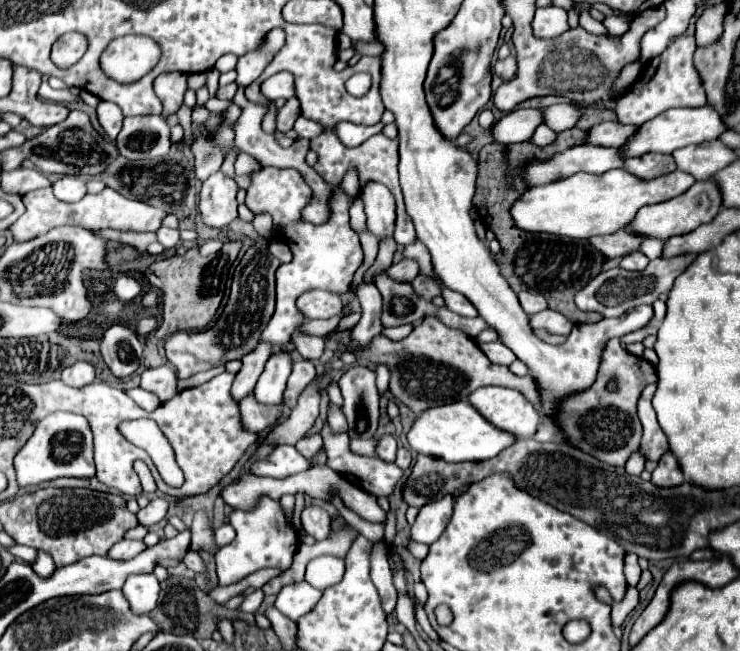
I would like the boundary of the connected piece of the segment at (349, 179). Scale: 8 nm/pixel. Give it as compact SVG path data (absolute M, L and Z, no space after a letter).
M353 168L347 170L347 176L343 178L343 184L341 186L343 186L343 190L347 190L347 194L359 190L359 176L357 176L357 172Z

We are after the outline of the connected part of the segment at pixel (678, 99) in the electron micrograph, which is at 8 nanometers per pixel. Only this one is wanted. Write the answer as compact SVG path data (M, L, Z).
M679 36L669 44L669 48L663 54L649 60L645 64L645 68L641 70L639 78L617 100L615 112L617 112L619 122L639 126L669 108L705 106L705 90L703 90L701 78L693 66L693 52L695 52L695 38L693 36Z

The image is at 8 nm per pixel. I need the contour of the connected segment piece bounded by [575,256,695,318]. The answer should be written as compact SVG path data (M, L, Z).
M695 256L689 258L673 258L669 262L663 260L651 260L649 266L641 272L627 272L621 268L613 268L607 272L597 274L593 280L589 280L589 284L585 288L581 288L575 298L577 298L577 308L585 310L585 312L599 312L603 318L617 318L627 314L629 310L633 310L635 306L641 304L653 304L663 292L667 292L673 286L673 280L687 268L687 264L693 260Z

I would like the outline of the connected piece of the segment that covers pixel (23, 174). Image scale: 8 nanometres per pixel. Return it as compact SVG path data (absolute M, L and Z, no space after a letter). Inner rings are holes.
M17 168L13 172L1 174L1 186L9 194L23 196L23 194L37 190L37 188L49 188L51 182L43 172L39 172L35 168Z

